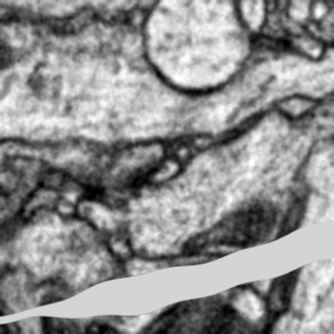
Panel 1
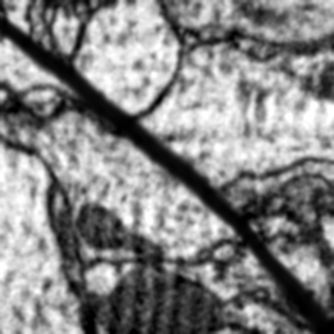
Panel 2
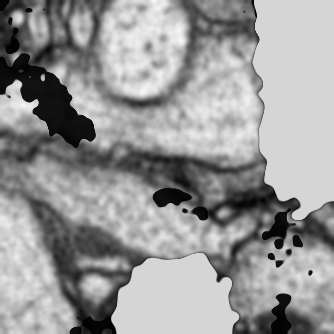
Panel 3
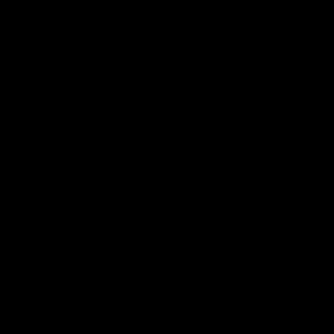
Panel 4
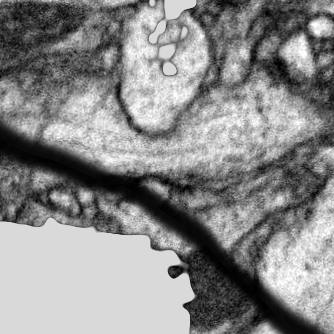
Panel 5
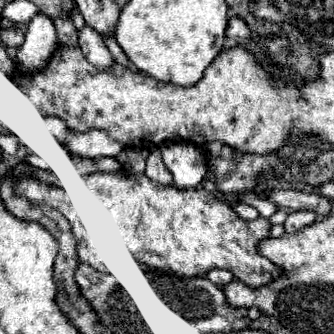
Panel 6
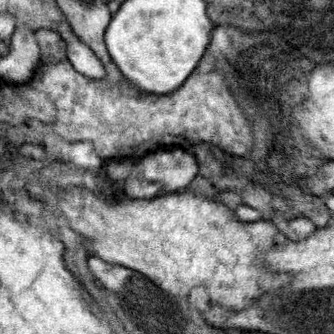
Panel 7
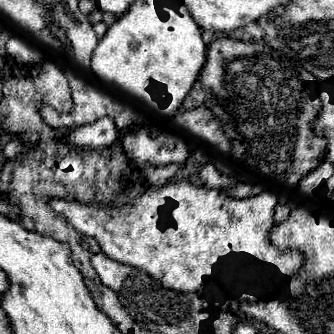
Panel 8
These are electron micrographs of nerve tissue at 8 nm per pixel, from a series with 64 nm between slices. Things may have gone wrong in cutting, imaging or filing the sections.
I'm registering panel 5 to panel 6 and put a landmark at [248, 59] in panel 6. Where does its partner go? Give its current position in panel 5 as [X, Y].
[83, 97]

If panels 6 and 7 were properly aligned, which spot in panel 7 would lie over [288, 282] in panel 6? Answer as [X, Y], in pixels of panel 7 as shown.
[279, 291]

